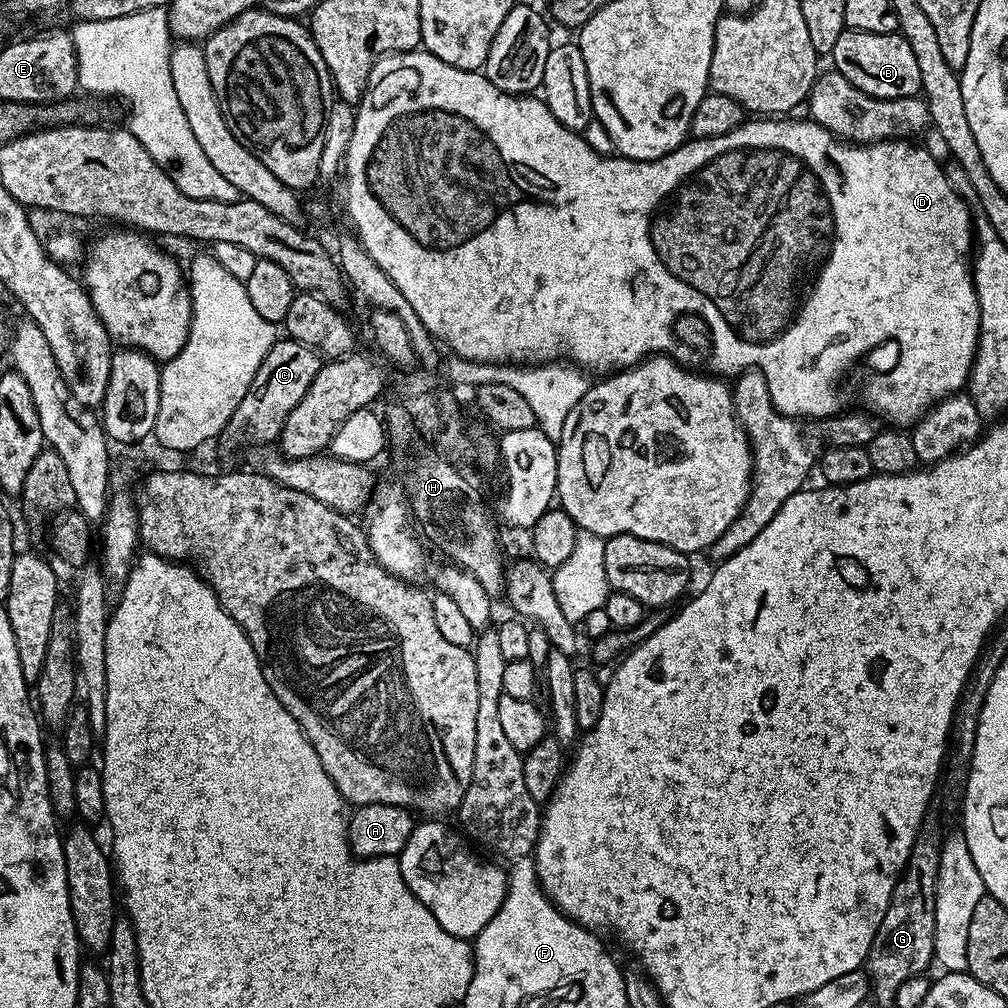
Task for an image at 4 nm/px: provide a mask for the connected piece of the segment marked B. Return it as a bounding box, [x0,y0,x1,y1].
[830,30,922,100]

